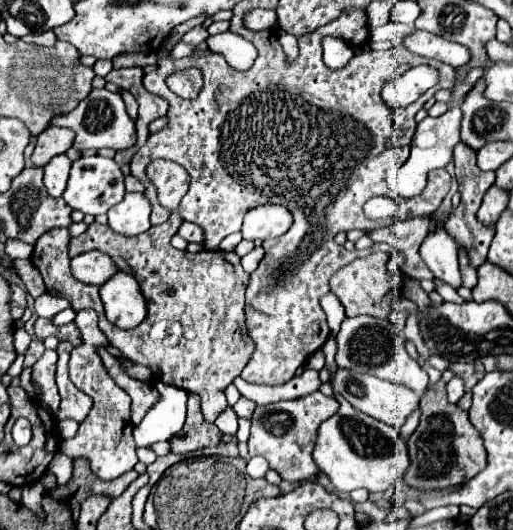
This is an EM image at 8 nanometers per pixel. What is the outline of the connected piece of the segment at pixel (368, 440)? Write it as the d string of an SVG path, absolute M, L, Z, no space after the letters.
M336 397L340 409L318 429L318 441L314 447L314 461L322 473L326 473L338 493L350 493L358 487L366 491L386 491L396 479L404 477L410 467L408 447L400 439L398 431L382 421L356 411L344 397Z

